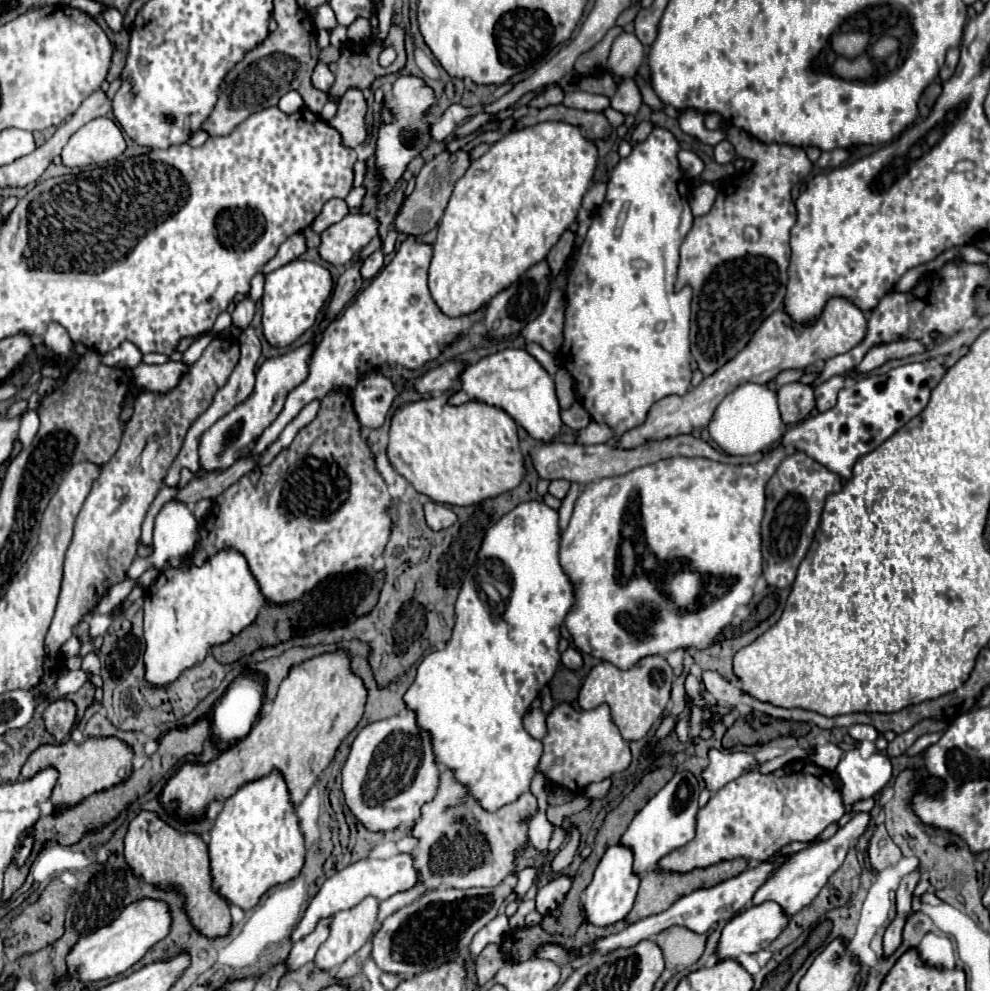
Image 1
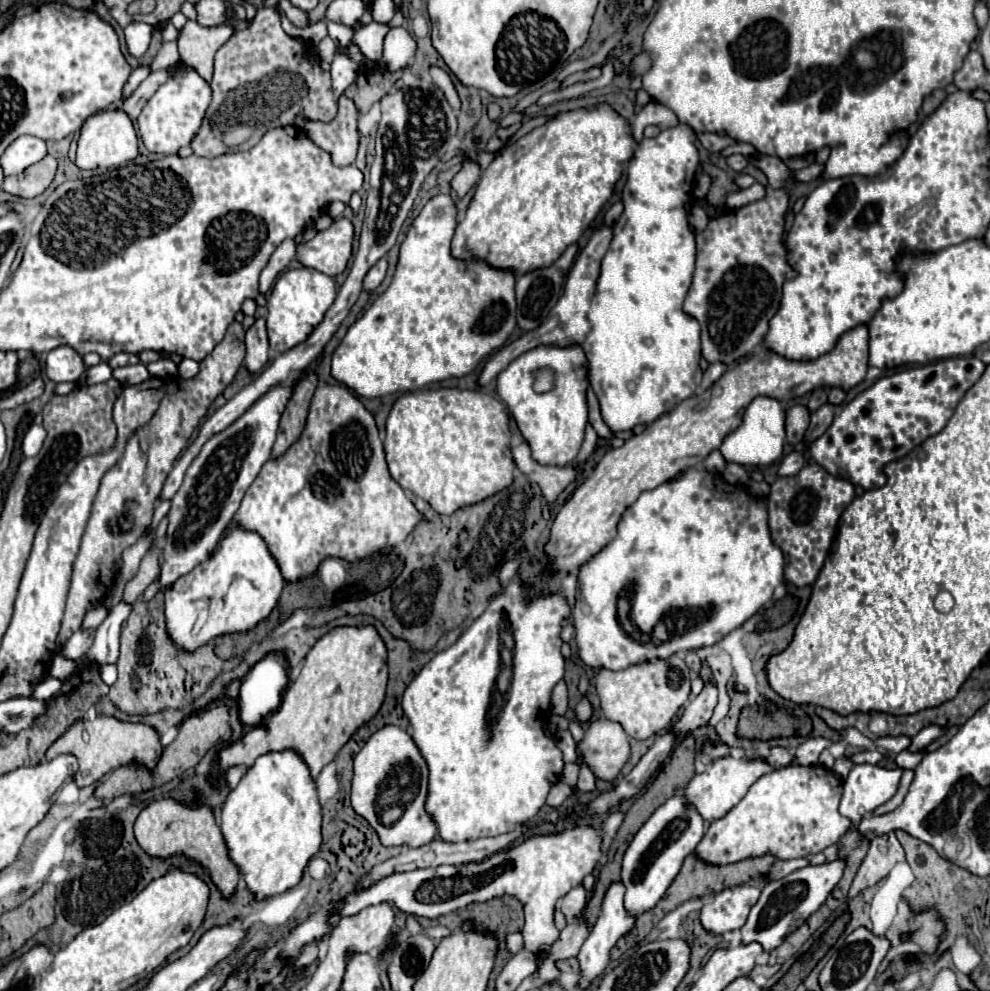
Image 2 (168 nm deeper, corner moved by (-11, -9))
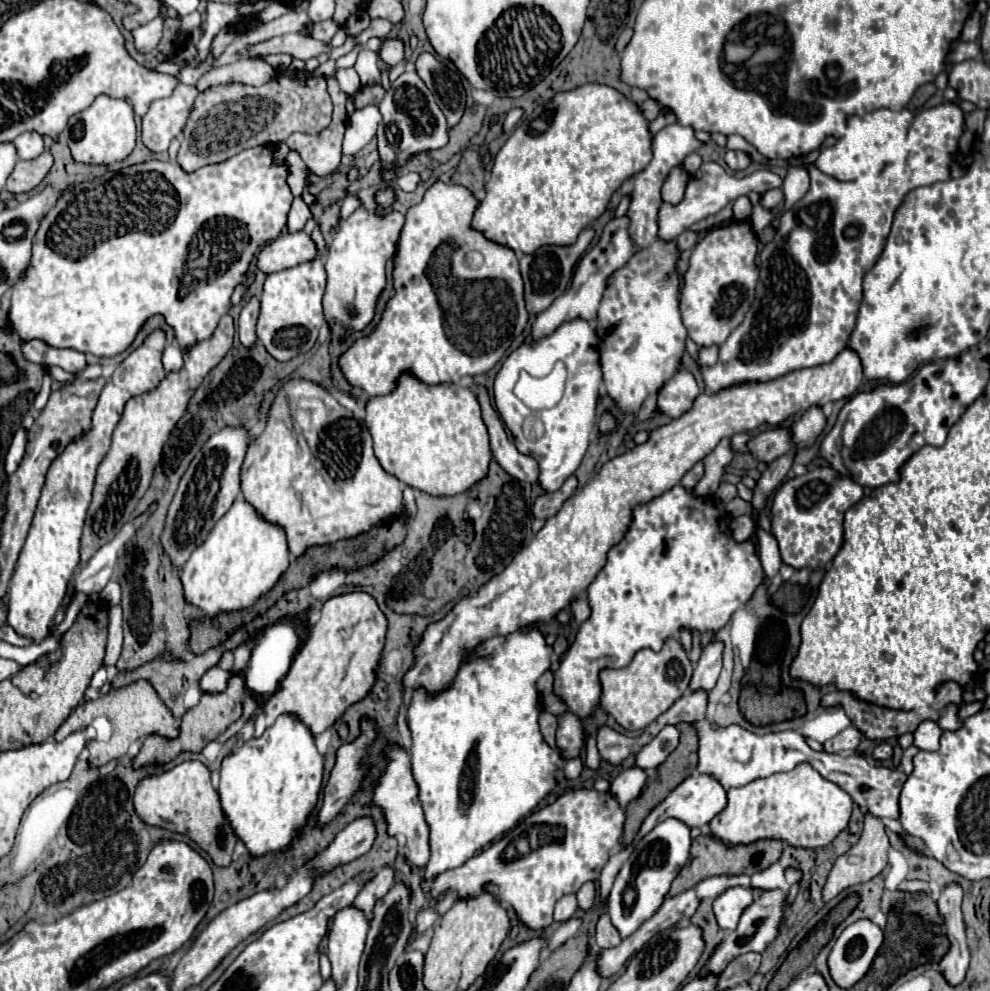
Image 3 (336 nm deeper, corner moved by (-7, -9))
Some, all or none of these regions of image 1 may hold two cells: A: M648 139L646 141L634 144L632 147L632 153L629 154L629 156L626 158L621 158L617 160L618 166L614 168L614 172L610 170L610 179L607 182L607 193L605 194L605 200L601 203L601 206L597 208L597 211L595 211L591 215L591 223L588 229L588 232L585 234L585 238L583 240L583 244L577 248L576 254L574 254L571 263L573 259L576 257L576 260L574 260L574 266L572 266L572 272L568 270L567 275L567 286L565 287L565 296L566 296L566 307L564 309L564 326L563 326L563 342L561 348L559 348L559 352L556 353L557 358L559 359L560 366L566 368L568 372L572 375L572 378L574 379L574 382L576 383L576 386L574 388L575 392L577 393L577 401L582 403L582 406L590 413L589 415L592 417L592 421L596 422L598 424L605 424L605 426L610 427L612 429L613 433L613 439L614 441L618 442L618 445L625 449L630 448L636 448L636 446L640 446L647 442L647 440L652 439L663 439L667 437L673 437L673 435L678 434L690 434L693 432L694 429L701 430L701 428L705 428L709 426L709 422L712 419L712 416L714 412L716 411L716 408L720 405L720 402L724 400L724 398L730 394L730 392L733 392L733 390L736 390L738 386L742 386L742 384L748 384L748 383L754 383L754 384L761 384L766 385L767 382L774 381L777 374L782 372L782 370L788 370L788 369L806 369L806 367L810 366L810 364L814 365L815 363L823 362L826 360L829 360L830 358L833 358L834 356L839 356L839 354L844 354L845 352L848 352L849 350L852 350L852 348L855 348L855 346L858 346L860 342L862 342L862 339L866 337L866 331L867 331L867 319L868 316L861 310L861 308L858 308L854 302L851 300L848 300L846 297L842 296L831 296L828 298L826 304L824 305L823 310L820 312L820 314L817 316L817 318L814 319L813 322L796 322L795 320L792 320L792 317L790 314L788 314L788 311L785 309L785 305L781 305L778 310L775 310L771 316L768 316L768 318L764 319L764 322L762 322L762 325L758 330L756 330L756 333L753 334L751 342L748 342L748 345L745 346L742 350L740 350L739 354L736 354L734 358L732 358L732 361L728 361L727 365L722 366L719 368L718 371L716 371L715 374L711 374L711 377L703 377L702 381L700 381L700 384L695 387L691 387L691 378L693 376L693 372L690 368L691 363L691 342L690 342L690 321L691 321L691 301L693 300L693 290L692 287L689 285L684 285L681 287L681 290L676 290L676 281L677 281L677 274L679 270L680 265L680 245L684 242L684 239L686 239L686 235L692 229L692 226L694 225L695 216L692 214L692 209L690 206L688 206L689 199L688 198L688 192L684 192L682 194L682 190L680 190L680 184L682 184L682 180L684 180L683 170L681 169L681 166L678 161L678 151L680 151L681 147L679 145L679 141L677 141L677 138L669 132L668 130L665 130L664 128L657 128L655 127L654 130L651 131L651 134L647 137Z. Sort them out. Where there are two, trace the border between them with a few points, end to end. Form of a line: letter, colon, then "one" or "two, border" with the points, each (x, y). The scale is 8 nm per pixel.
A: two, border (691, 387), (682, 394), (659, 399), (645, 420), (626, 431), (618, 442)

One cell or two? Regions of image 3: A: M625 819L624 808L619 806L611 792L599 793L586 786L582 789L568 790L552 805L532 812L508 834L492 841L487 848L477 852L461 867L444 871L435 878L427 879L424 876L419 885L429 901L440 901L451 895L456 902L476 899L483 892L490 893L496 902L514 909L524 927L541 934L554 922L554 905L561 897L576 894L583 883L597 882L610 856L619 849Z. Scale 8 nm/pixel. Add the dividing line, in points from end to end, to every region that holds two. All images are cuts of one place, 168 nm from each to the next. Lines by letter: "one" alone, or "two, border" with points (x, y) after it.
A: one

